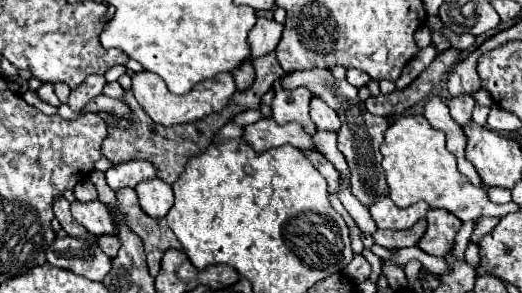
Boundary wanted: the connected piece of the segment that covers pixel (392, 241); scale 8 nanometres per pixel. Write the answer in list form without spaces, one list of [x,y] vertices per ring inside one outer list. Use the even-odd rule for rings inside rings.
[[[420,219],[414,227],[410,227],[410,231],[376,231],[372,235],[374,243],[382,245],[382,247],[412,247],[420,241],[420,237],[426,231],[426,219]]]

